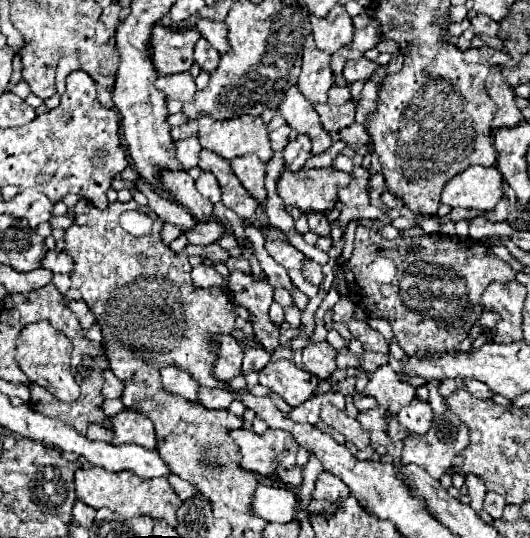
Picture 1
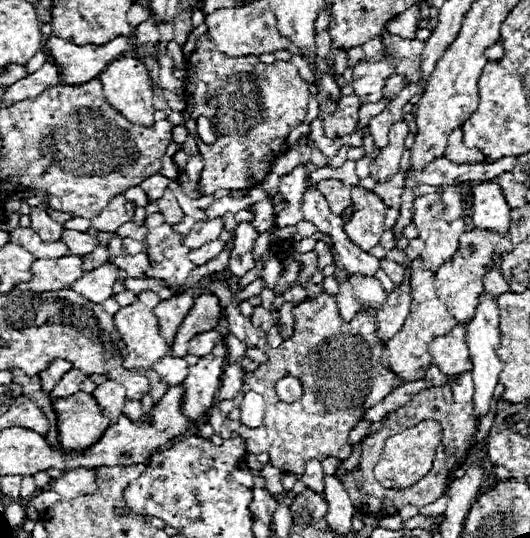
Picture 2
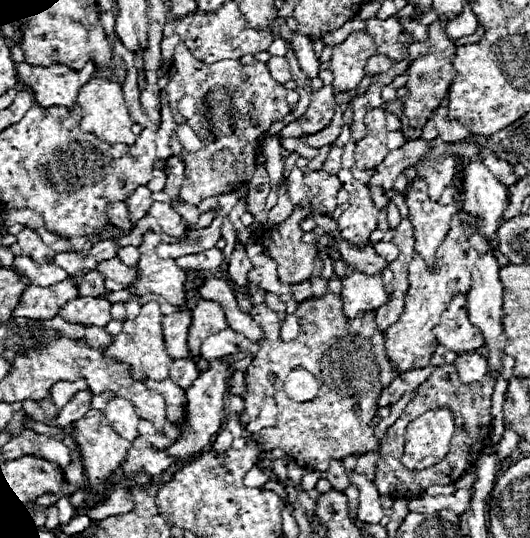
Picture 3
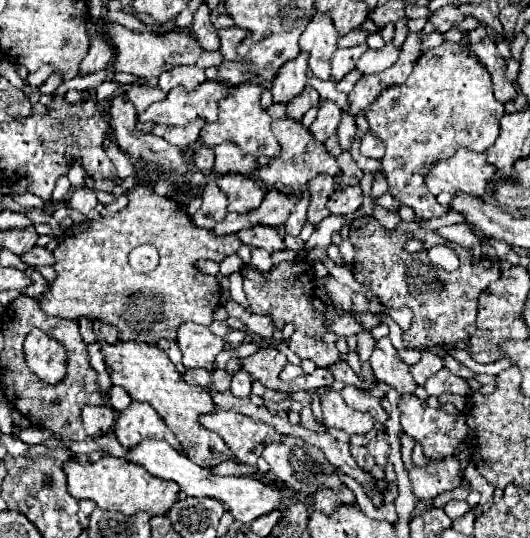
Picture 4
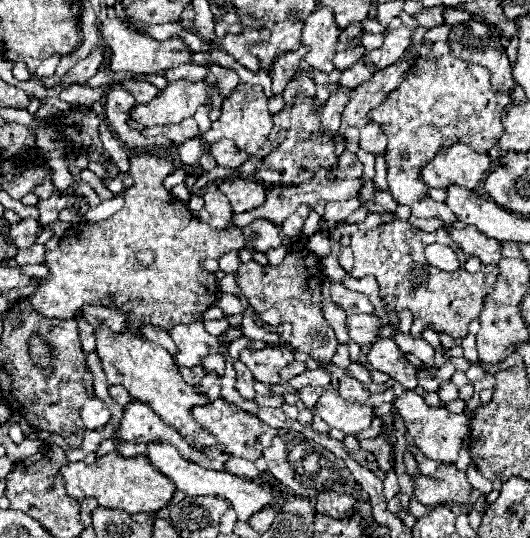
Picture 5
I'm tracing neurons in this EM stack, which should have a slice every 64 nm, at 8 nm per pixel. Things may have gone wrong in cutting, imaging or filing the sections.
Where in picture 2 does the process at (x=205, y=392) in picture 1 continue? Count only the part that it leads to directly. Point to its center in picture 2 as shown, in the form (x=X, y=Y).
(x=392, y=268)

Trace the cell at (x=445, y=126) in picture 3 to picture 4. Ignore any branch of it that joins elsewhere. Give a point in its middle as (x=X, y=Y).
(x=327, y=501)

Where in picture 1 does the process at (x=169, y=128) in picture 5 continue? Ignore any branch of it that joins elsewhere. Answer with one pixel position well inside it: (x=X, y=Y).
(x=189, y=129)

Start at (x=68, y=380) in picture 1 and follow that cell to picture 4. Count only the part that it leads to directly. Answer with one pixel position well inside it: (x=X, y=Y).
(x=44, y=355)

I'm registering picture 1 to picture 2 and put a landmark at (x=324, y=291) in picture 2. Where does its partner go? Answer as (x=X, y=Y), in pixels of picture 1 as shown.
(x=228, y=320)

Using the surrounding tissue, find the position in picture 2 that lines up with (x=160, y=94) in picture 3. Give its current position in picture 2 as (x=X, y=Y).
(x=181, y=84)

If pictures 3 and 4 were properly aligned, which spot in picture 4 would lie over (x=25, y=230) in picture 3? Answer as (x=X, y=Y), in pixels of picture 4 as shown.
(x=390, y=61)

